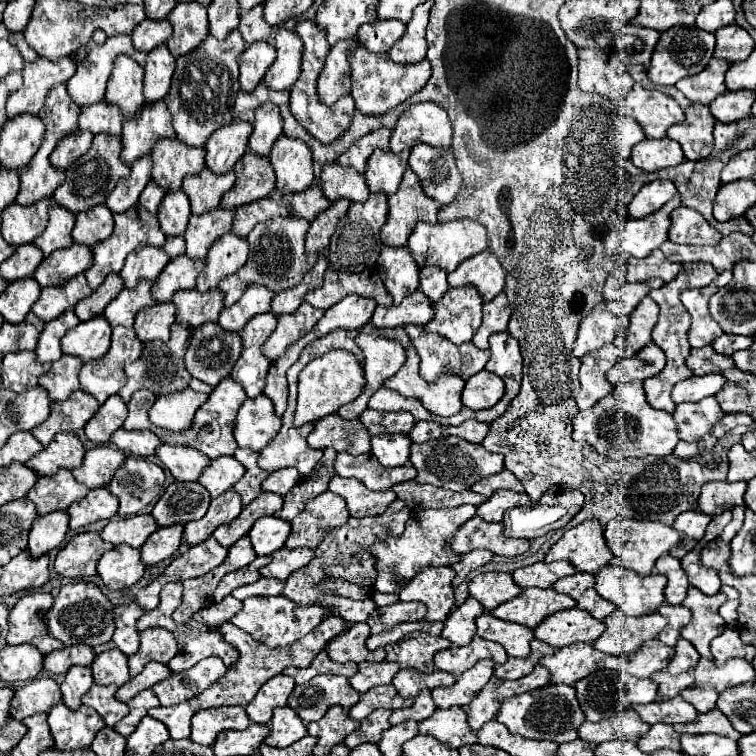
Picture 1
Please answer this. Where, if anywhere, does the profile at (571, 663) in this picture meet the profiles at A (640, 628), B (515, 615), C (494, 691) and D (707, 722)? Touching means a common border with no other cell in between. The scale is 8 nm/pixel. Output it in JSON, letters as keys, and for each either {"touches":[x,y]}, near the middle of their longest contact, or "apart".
{"A":{"touches":[607,653]},"B":"apart","C":{"touches":[547,670]},"D":"apart"}

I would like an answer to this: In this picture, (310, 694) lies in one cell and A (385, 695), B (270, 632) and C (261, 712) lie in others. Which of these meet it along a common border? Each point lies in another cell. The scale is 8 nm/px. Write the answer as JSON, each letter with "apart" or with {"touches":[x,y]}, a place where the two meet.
{"A":{"touches":[355,703]},"B":"apart","C":{"touches":[289,695]}}

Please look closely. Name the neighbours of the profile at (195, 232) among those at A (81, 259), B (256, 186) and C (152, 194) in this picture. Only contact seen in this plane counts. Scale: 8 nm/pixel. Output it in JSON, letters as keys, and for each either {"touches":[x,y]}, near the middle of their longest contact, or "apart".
{"A":"apart","B":{"touches":[226,208]},"C":"apart"}

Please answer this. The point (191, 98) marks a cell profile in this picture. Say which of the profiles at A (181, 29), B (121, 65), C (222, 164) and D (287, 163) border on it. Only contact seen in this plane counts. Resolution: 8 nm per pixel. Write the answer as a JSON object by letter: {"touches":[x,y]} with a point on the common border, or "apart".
{"A":{"touches":[195,48]},"B":"apart","C":{"touches":[216,130]},"D":"apart"}

